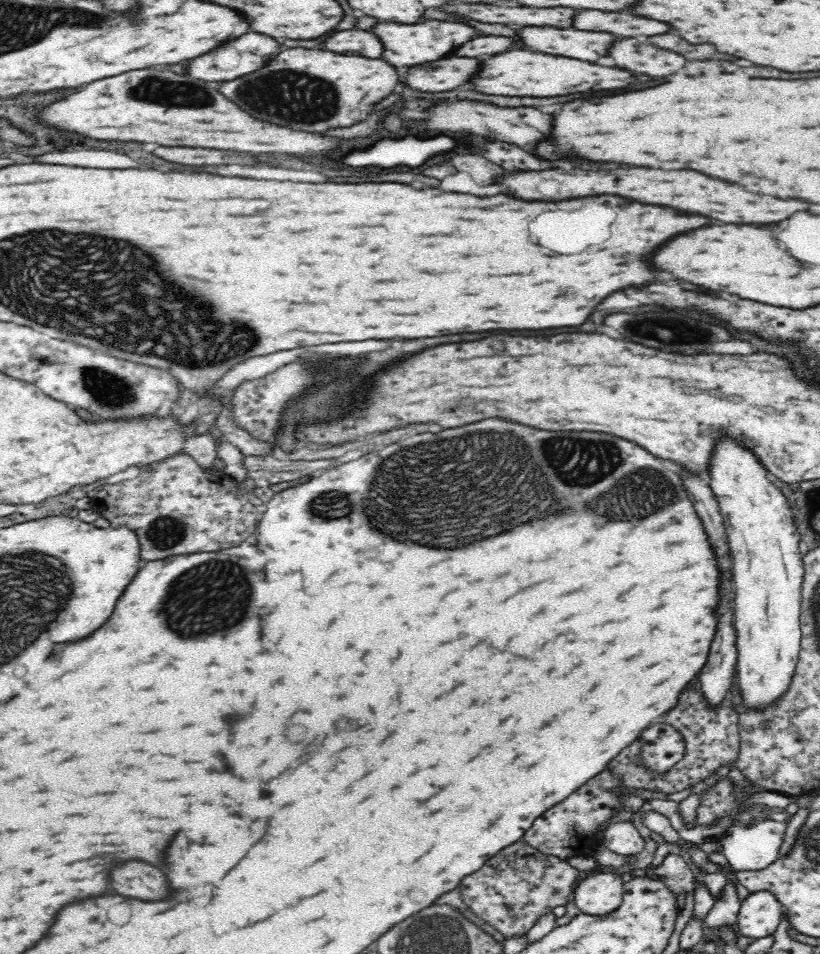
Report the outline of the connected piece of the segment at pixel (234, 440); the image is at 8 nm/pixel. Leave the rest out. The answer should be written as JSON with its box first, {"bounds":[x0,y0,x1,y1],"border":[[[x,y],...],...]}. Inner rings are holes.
{"bounds":[216,414,276,456],"border":[[[220,414],[220,420],[216,422],[218,434],[224,434],[224,438],[242,450],[244,456],[276,456],[274,446],[270,442],[254,438],[250,432],[238,428],[238,424],[230,422],[226,418],[228,414]]]}

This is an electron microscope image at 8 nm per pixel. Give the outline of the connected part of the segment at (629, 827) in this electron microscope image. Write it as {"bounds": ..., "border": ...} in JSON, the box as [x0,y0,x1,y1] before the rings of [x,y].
{"bounds":[600,820,644,856],"border":[[[630,820],[610,824],[606,830],[602,830],[600,838],[602,838],[602,844],[616,854],[628,856],[628,854],[638,854],[644,850],[644,842]]]}

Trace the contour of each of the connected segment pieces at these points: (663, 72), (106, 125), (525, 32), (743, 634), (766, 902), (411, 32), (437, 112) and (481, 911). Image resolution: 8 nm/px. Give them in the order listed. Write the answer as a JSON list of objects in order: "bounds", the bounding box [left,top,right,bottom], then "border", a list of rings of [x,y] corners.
[{"bounds":[608,38,684,76],"border":[[[636,38],[614,40],[608,48],[608,58],[624,70],[648,76],[668,76],[684,66],[682,56],[664,48],[640,44]]]},{"bounds":[34,70,334,154],"border":[[[130,70],[82,86],[78,92],[44,106],[34,120],[58,132],[110,142],[154,142],[160,146],[238,150],[254,154],[306,154],[308,150],[326,152],[334,148],[332,138],[318,138],[266,122],[256,122],[246,112],[232,106],[232,102],[218,94],[216,88],[216,82],[200,82],[166,70]]]},{"bounds":[516,28,616,62],"border":[[[520,28],[516,38],[524,48],[534,52],[594,62],[600,56],[606,56],[606,48],[616,36],[560,28]]]},{"bounds":[708,440,804,708],"border":[[[724,440],[716,446],[710,460],[708,482],[712,492],[722,508],[722,516],[728,530],[732,564],[734,564],[734,626],[738,630],[736,648],[738,648],[738,664],[736,678],[744,696],[746,708],[766,708],[780,694],[788,690],[792,682],[792,674],[798,664],[800,644],[802,644],[802,586],[804,586],[804,558],[800,556],[800,540],[802,532],[794,526],[792,510],[786,498],[778,492],[776,480],[766,476],[766,468],[758,464],[758,458],[750,454],[746,448],[734,444],[732,440]]]},{"bounds":[738,892,782,938],"border":[[[758,892],[748,894],[742,900],[740,912],[738,912],[738,932],[746,938],[764,938],[774,936],[782,922],[782,904],[772,896],[772,892]]]},{"bounds":[370,22,472,66],"border":[[[376,22],[370,30],[374,36],[380,38],[382,44],[382,58],[392,66],[414,66],[430,60],[438,60],[448,54],[452,48],[460,46],[472,38],[472,28],[466,24],[456,22],[420,22],[420,24],[396,24],[396,22]]]},{"bounds":[422,100,550,150],"border":[[[440,100],[426,110],[426,118],[422,118],[424,130],[452,130],[452,132],[470,132],[470,134],[482,134],[504,142],[514,142],[528,150],[536,138],[542,138],[548,132],[550,116],[542,114],[530,106],[496,106],[490,102],[480,100]]]},{"bounds":[460,840,582,938],"border":[[[524,840],[500,850],[478,872],[466,876],[460,892],[480,920],[486,920],[510,938],[528,934],[540,914],[552,912],[558,904],[568,904],[566,896],[574,892],[580,876],[582,872],[568,866],[562,858],[546,856]]]}]

